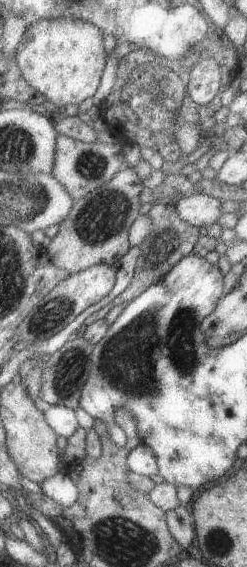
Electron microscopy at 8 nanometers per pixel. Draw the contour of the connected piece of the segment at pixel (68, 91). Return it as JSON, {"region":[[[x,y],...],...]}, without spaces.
{"region":[[[72,16],[68,20],[44,19],[31,25],[16,60],[30,84],[46,94],[54,106],[82,105],[84,100],[96,96],[102,86],[108,66],[104,36],[105,32],[98,25],[76,20]]]}

